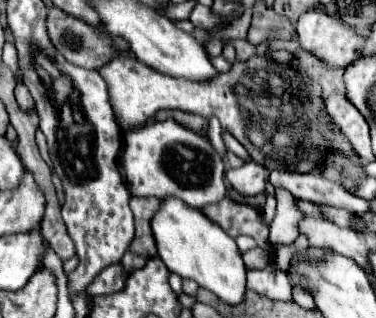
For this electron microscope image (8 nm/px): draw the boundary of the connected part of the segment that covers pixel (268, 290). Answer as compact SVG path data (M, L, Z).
M268 266L264 270L250 270L248 288L270 300L284 300L284 302L292 300L292 288L288 276L276 270L274 266Z

